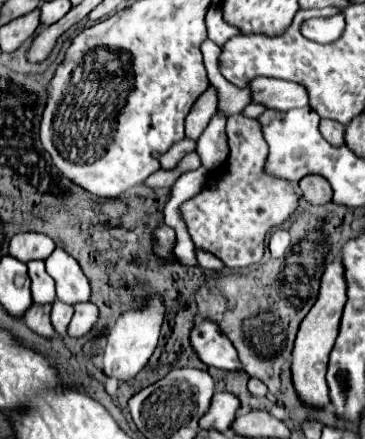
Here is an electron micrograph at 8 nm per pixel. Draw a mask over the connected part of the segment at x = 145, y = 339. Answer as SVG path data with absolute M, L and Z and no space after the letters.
M148 295L148 303L144 303L140 311L124 311L124 315L116 319L116 323L110 327L106 335L108 343L104 347L104 373L108 377L128 381L138 371L142 371L156 349L162 321L164 321L164 307L160 307L160 295L156 295L156 299Z

